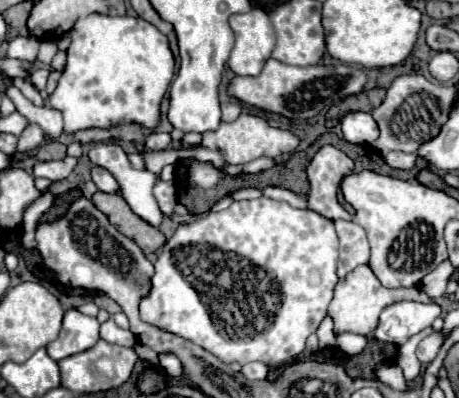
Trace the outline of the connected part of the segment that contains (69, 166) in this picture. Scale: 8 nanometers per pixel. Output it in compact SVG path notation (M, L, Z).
M65 157L61 161L35 163L33 175L35 177L45 177L45 179L51 179L51 181L61 181L61 179L65 179L77 167L77 163L79 163L77 157Z

